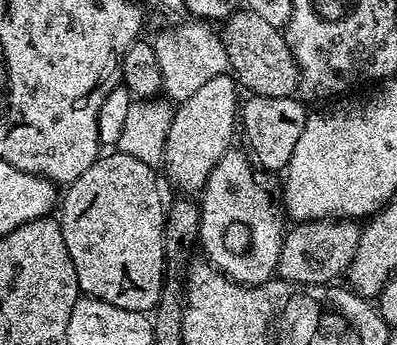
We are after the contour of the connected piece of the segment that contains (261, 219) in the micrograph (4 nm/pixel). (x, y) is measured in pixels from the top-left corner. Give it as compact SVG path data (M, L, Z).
M237 147L228 149L223 159L215 163L215 171L211 171L200 194L199 249L205 252L202 253L204 260L230 281L239 285L261 285L277 273L287 225L281 222L283 209L278 198L276 201L269 194L268 187L257 178L254 162L242 153Z

